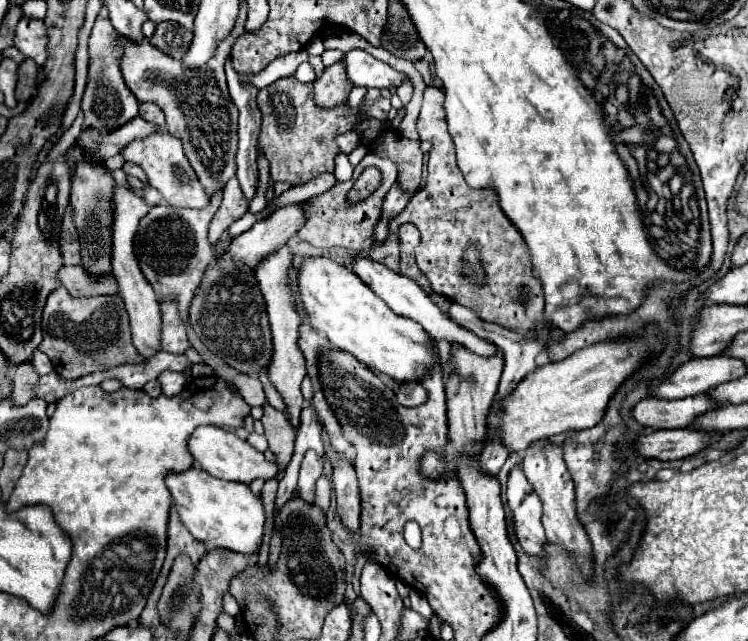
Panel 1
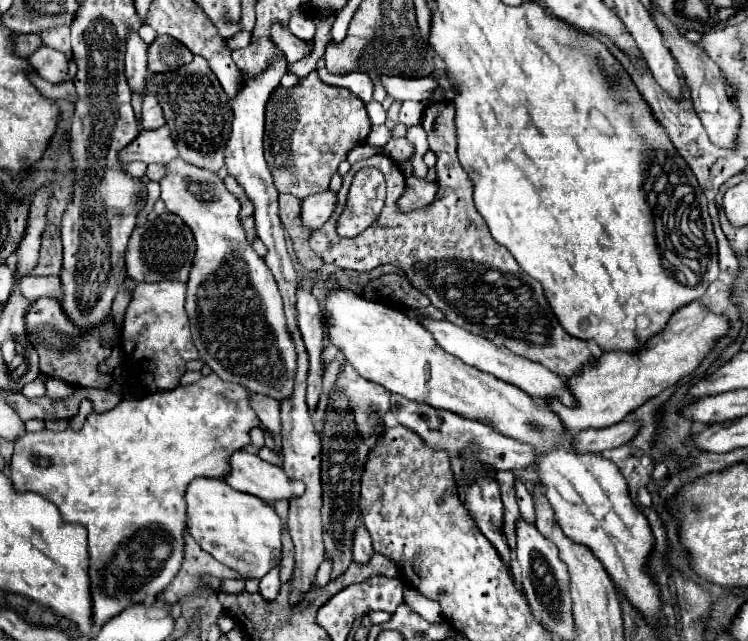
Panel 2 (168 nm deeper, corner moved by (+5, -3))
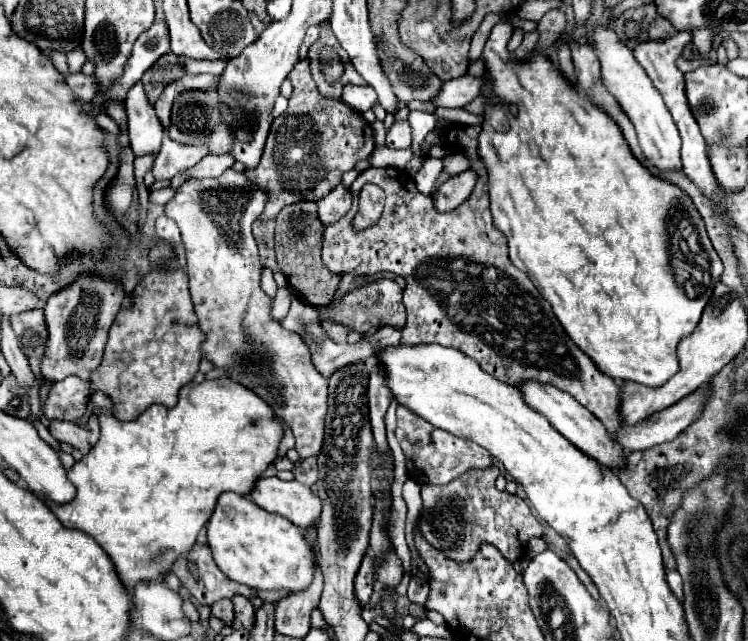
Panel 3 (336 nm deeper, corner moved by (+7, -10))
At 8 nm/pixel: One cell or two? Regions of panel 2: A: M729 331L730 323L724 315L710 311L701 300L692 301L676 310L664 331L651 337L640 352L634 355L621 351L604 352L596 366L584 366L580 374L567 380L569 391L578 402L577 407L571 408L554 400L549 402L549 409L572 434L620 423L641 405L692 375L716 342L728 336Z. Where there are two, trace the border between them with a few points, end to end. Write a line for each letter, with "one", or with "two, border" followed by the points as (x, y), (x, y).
A: one

